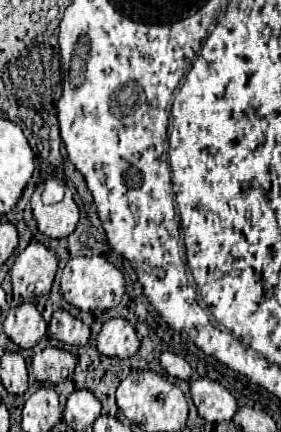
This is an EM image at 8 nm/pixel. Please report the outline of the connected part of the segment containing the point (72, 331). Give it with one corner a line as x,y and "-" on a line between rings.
57,310
49,322
49,334
65,344
83,346
87,344
91,330
87,324
83,324
79,318
73,318
69,312

